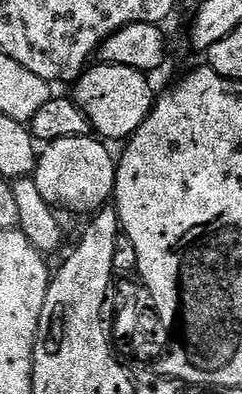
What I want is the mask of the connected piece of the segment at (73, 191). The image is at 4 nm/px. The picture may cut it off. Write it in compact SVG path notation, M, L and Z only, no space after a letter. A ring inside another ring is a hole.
M96 137L63 139L47 144L48 151L39 156L36 164L35 181L42 197L53 209L65 207L68 211L88 211L95 213L113 198L116 190L117 160Z

